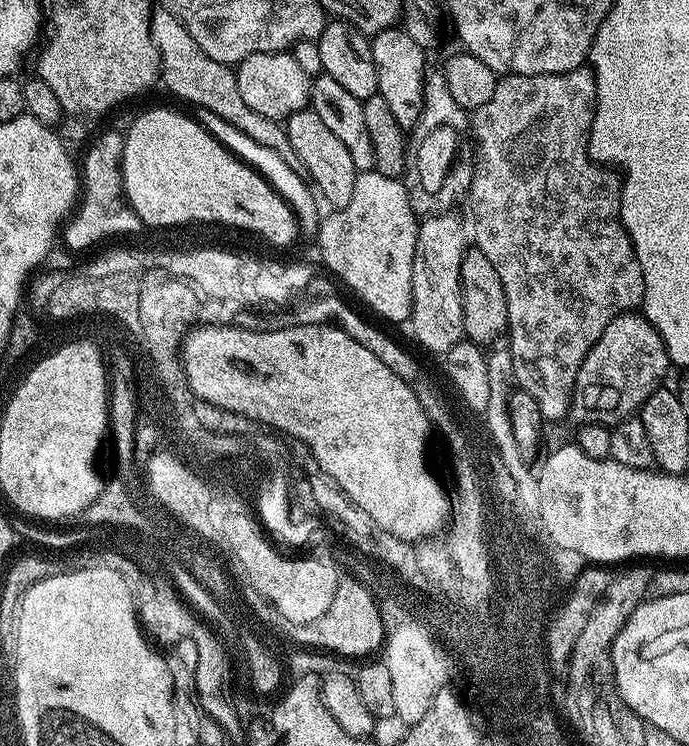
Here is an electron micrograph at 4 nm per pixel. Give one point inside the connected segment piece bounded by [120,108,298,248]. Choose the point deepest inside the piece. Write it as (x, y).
(175, 172)

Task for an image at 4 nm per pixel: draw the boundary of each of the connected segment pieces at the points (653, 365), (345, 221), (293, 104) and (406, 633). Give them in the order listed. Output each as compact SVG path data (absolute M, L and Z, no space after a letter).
M633 310L615 316L610 322L610 326L606 326L606 330L602 330L602 338L598 338L598 342L594 342L590 354L586 354L586 358L578 370L578 378L572 391L571 419L576 419L577 425L580 426L593 424L611 426L622 422L627 416L637 415L640 407L646 402L646 398L650 398L650 394L654 394L657 388L665 383L664 375L667 374L668 368L670 369L670 361L666 346L658 334L658 330L654 330L652 323L643 314Z
M361 172L354 182L354 198L346 206L329 211L320 221L320 256L324 264L337 276L341 285L345 282L380 282L380 309L375 312L379 319L393 320L400 324L412 314L414 290L414 254L416 253L416 229L418 215L412 209L412 200L404 189L403 179L386 178L386 174Z
M291 51L250 54L250 58L235 65L234 71L238 91L246 106L262 114L262 118L286 122L294 113L309 107L313 77L308 76L298 62L294 62Z
M427 623L417 627L404 627L392 637L390 646L382 648L382 663L390 670L390 686L394 690L395 719L411 726L425 718L435 696L446 688L449 653L438 643Z

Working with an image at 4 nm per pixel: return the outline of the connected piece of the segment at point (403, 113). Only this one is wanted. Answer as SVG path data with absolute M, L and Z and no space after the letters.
M400 26L387 28L375 33L371 37L371 41L374 66L378 74L377 93L382 98L386 98L391 112L394 113L394 118L398 118L398 126L402 126L405 130L411 130L424 109L424 86L426 83L426 67L424 68L425 49L420 48L418 42L414 42L414 38L410 38L410 34L406 34L403 27Z

